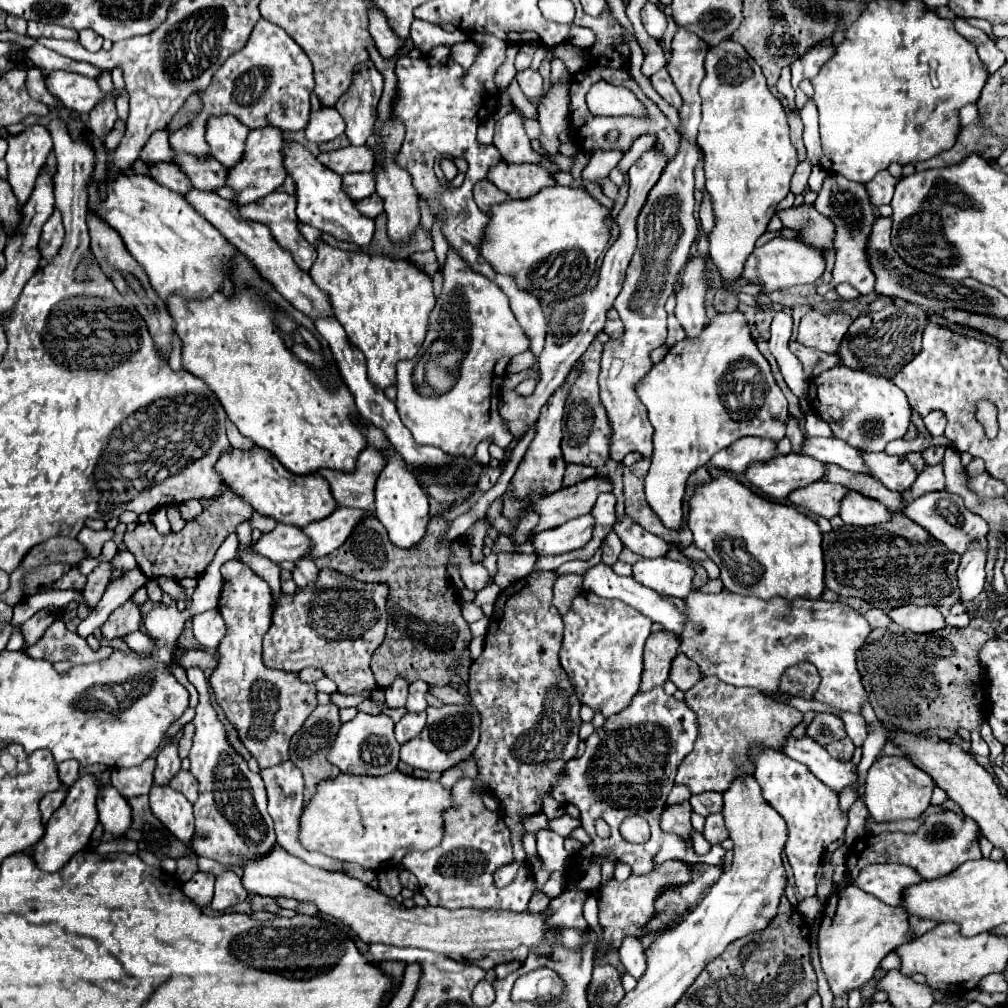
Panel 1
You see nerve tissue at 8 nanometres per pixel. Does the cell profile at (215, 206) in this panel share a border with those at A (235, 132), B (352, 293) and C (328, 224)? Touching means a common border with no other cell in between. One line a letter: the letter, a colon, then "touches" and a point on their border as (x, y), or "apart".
A: apart
B: touches (324, 291)
C: apart

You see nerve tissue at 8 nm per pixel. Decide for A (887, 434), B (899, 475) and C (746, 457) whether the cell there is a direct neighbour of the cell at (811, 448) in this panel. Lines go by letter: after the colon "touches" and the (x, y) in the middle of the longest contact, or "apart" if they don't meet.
A: touches (847, 443)
B: touches (865, 463)
C: apart

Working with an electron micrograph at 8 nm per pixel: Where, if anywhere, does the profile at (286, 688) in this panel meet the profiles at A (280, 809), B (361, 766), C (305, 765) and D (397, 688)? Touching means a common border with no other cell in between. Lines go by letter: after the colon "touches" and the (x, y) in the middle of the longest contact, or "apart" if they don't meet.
A: touches (275, 764)
B: apart
C: touches (299, 730)
D: apart

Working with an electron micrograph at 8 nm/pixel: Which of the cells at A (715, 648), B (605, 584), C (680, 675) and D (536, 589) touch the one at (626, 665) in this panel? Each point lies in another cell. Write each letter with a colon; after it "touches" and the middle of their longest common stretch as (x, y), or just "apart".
A: apart
B: touches (620, 601)
C: apart
D: touches (563, 667)

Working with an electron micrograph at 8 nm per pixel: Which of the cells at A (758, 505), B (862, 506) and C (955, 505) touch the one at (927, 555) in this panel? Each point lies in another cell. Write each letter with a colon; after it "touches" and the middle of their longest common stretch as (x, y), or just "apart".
A: touches (823, 560)
B: touches (869, 525)
C: touches (930, 536)

